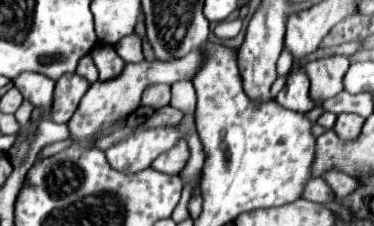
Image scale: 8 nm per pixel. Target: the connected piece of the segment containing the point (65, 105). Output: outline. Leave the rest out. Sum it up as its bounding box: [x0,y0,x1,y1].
[52,74,90,124]

